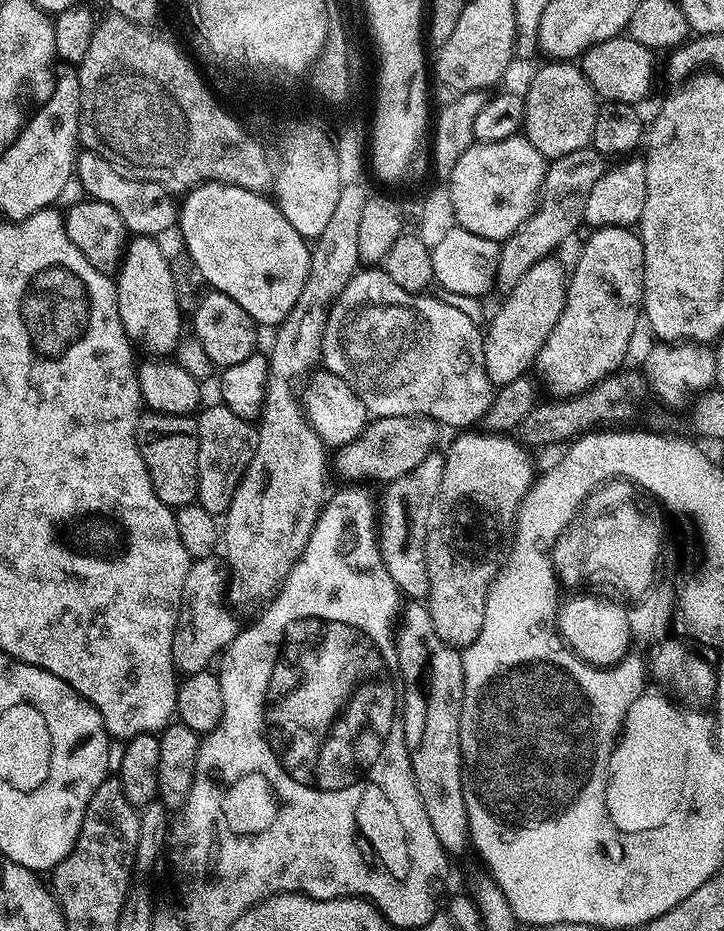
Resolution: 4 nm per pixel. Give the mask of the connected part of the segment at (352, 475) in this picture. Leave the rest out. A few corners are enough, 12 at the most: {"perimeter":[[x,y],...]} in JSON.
{"perimeter":[[378,416],[343,448],[344,482],[397,480],[437,447],[435,420]]}

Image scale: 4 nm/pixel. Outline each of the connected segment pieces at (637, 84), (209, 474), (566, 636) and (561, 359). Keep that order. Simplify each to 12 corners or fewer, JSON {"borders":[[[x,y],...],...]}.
{"borders":[[[621,34],[578,65],[601,101],[640,106],[653,49]],[[222,402],[195,417],[196,498],[224,514],[258,428]],[[596,596],[561,605],[557,629],[584,663],[611,667],[632,644],[628,611]],[[598,228],[534,372],[552,398],[619,373],[644,302],[632,228]]]}

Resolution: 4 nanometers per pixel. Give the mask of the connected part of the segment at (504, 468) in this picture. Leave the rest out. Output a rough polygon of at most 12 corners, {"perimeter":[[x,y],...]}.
{"perimeter":[[468,430],[443,453],[424,539],[434,630],[482,630],[529,449]]}

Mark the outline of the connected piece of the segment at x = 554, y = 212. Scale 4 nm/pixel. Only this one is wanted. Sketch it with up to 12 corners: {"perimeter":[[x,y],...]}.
{"perimeter":[[589,146],[547,165],[540,203],[499,245],[507,294],[584,224],[606,171]]}

